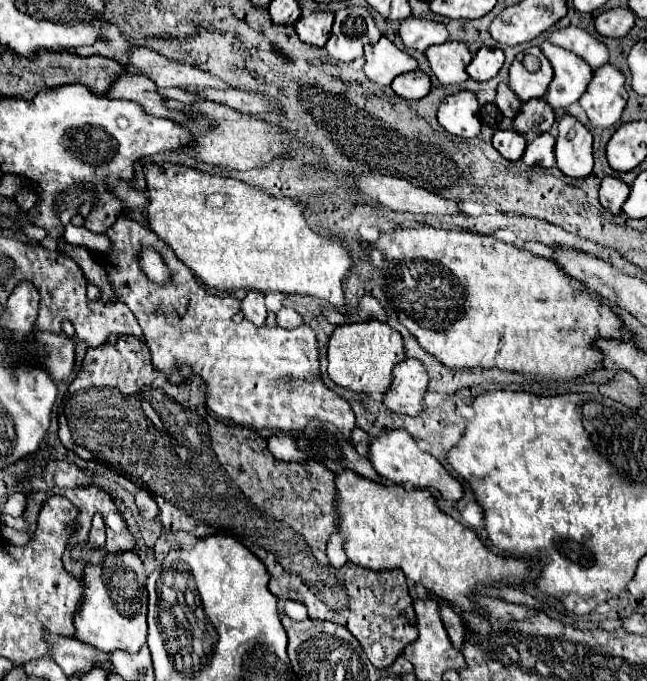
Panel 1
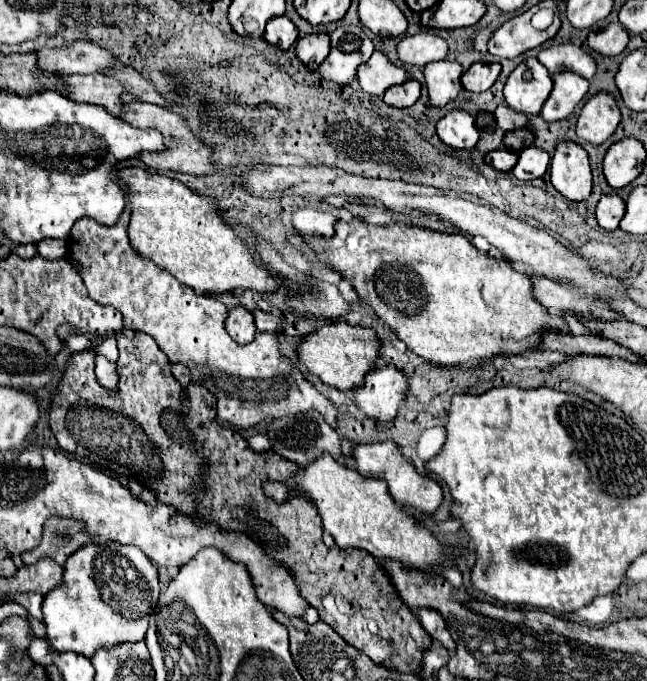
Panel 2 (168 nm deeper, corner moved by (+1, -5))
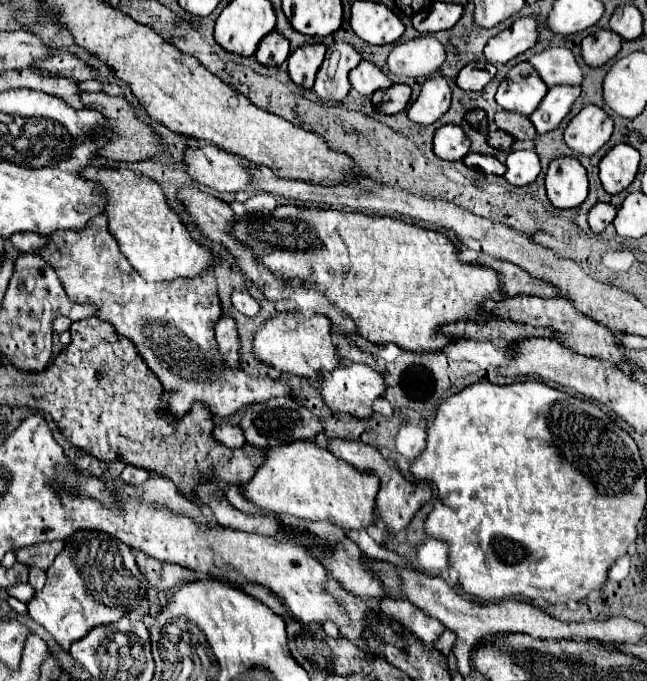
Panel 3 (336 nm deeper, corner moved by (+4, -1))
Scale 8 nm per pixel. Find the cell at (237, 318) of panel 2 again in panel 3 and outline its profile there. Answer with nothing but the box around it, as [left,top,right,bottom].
[215,316,239,366]

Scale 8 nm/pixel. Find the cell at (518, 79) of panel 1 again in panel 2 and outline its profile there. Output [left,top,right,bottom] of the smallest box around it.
[504,58,552,116]

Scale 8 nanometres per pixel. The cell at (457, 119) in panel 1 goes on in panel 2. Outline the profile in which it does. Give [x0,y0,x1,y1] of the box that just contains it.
[436,110,480,150]

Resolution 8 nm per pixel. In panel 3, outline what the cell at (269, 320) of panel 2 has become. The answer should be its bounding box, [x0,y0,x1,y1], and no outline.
[231,288,259,318]

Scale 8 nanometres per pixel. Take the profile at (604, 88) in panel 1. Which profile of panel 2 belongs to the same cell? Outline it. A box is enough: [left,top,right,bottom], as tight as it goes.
[576,92,620,146]

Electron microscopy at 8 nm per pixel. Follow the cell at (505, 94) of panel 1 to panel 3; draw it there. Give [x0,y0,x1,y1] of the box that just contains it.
[495,110,537,140]

